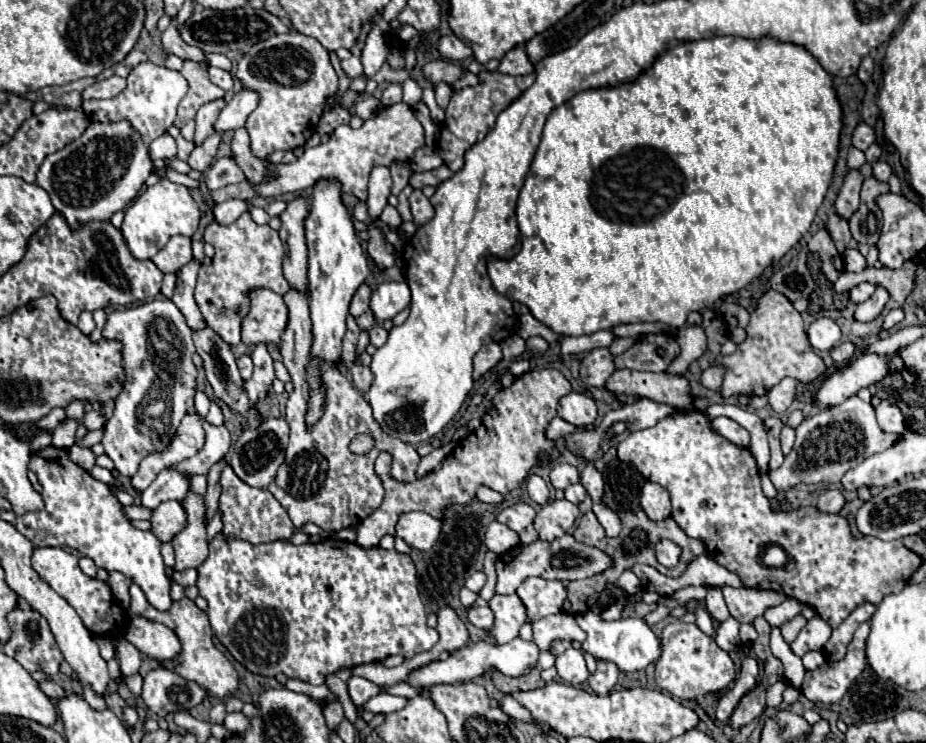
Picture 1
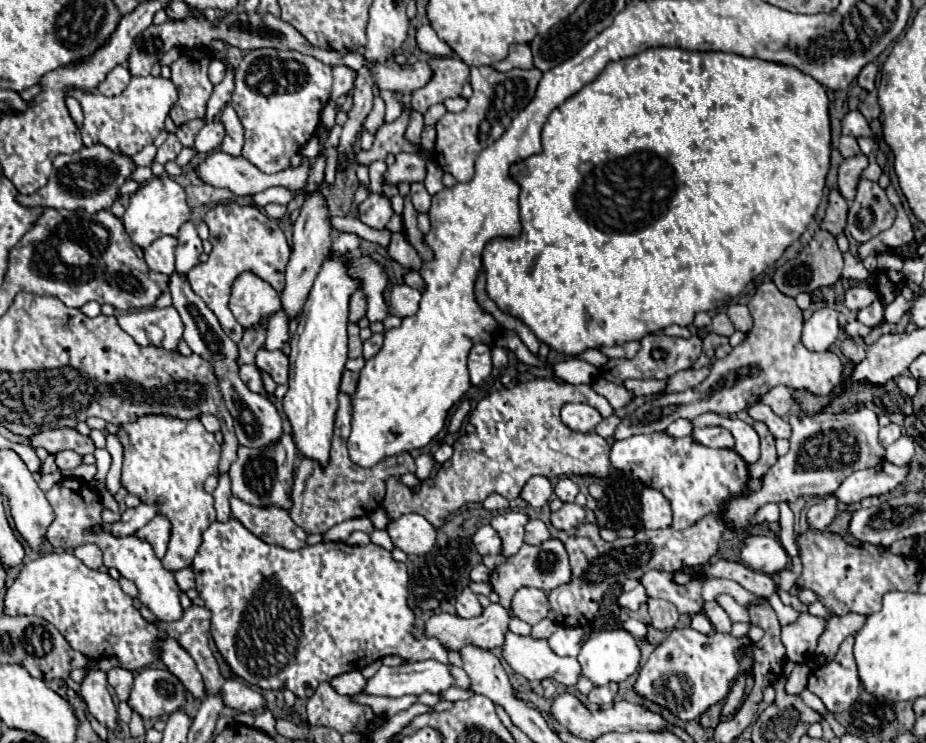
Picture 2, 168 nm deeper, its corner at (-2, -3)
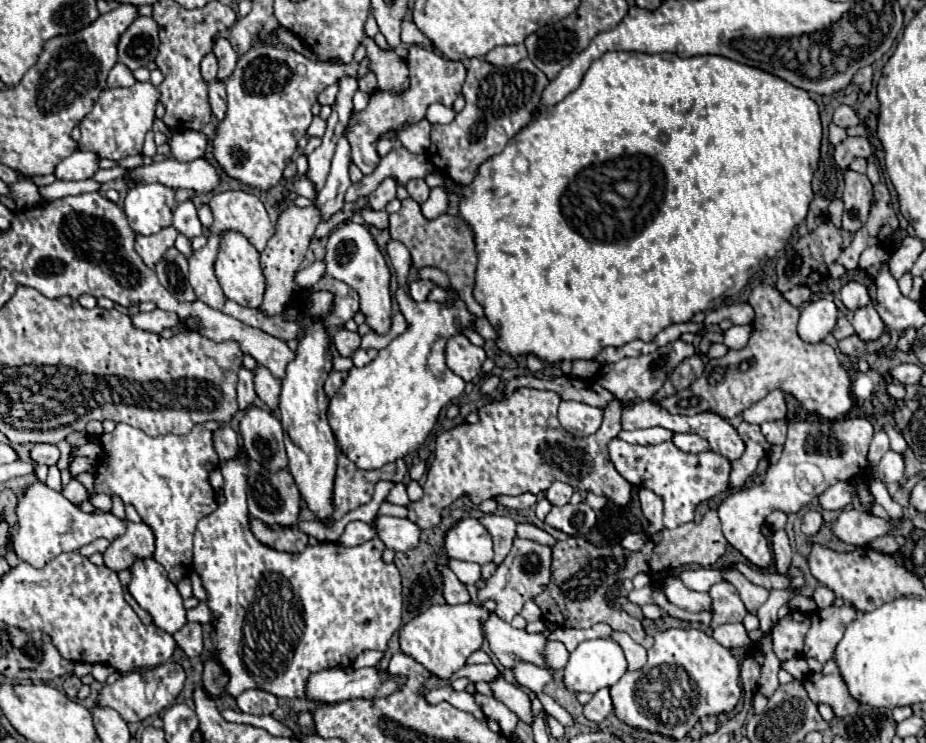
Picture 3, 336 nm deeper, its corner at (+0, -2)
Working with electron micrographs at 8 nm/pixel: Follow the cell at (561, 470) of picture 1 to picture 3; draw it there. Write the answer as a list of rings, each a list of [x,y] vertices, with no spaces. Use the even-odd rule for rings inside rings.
[[[553,482],[551,486],[549,486],[549,490],[547,490],[547,500],[553,504],[553,506],[563,506],[563,504],[567,504],[569,500],[571,500],[571,494],[573,494],[575,490],[569,486],[569,484],[565,484],[565,482]]]

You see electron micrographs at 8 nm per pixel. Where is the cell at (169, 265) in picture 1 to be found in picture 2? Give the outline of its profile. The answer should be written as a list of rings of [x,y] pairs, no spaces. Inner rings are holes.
[[[163,237],[155,239],[151,247],[145,247],[145,261],[151,271],[171,275],[175,271],[175,247],[177,239],[175,237]]]

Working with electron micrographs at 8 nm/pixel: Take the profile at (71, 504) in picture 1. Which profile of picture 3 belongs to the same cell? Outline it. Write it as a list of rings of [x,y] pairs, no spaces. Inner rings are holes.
[[[137,558],[129,566],[129,572],[131,572],[129,592],[137,600],[137,604],[151,614],[155,626],[163,628],[169,634],[177,632],[187,622],[187,618],[185,618],[185,606],[183,606],[183,598],[177,592],[175,584],[169,580],[169,576],[165,574],[165,570],[161,570],[161,564],[157,564],[155,558]]]

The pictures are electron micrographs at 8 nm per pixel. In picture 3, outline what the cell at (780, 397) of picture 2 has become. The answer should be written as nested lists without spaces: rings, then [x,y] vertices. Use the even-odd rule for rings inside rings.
[[[779,388],[771,390],[765,398],[743,410],[743,420],[751,424],[761,424],[779,418],[785,418],[785,394]]]

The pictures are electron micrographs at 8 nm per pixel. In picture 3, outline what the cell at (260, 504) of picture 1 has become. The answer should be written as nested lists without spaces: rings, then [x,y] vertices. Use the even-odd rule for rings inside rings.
[[[251,518],[251,532],[255,534],[255,538],[275,550],[283,550],[283,552],[303,552],[307,546],[307,534],[301,532],[299,528],[279,528],[273,530],[269,528],[265,522]]]

